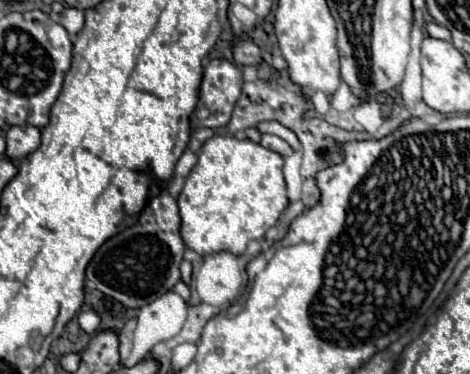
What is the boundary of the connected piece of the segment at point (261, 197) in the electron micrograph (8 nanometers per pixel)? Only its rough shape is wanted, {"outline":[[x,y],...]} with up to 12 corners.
{"outline":[[203,144],[177,202],[185,246],[243,254],[289,204],[283,156]]}

